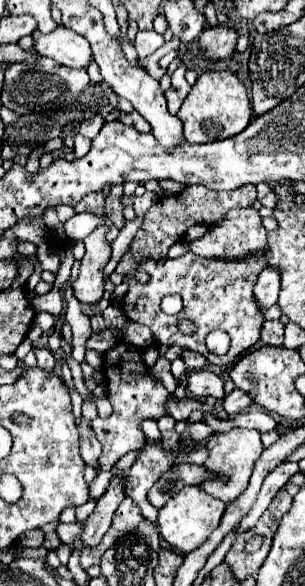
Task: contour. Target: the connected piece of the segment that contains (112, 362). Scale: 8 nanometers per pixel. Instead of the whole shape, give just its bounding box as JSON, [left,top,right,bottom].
[91,341,171,469]

